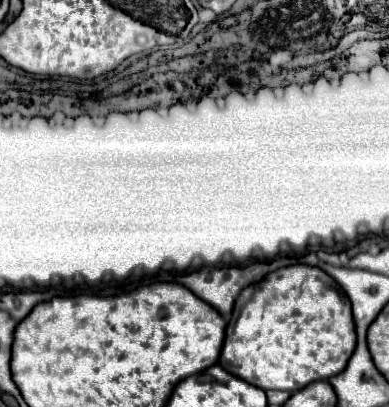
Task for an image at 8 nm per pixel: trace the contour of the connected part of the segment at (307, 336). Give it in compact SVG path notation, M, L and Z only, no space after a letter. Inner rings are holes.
M290 265L268 273L260 283L248 285L238 295L232 319L226 327L224 347L220 351L220 365L228 373L250 381L258 389L298 391L318 379L328 379L340 373L356 347L356 331L352 309L346 293L322 269L310 265Z

